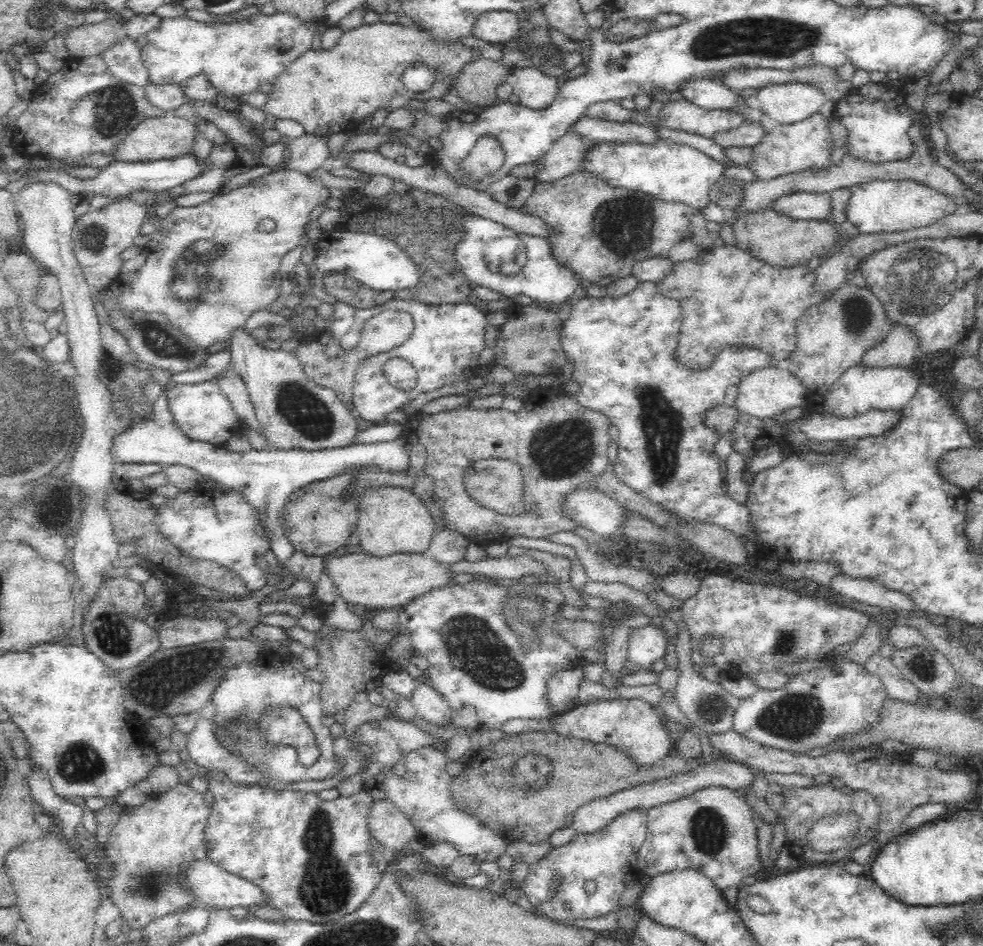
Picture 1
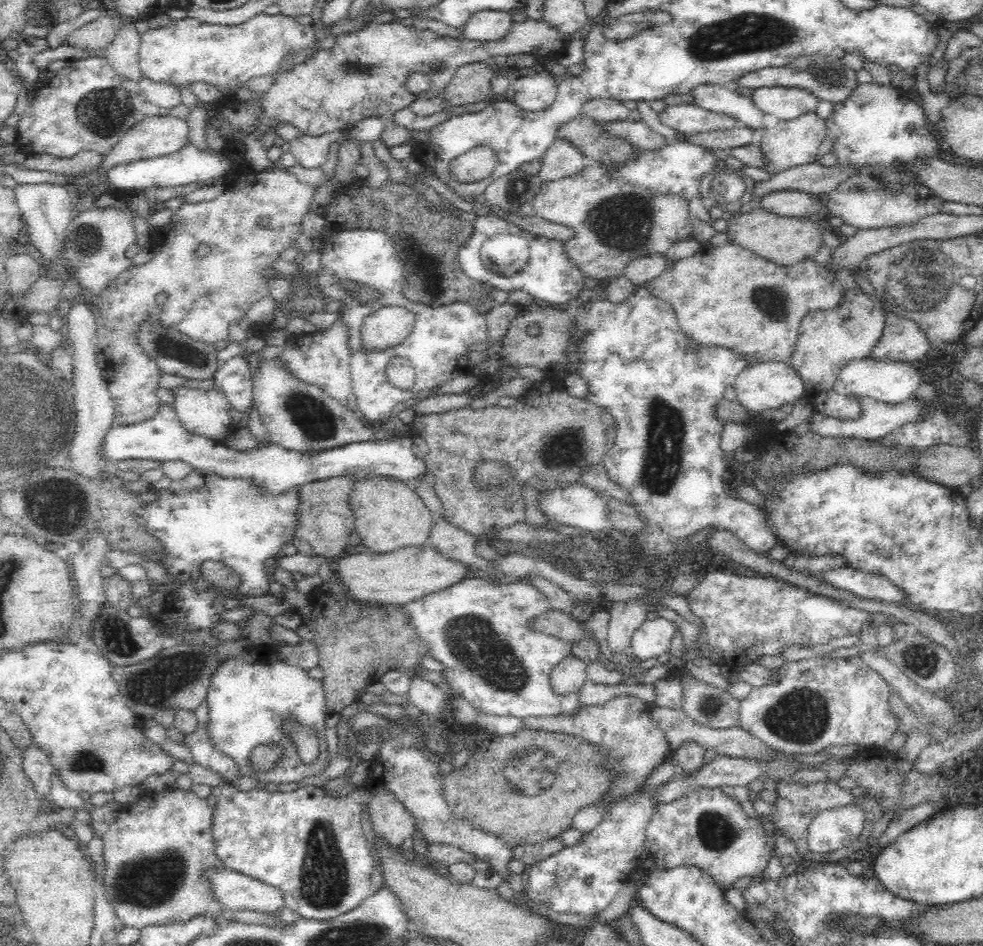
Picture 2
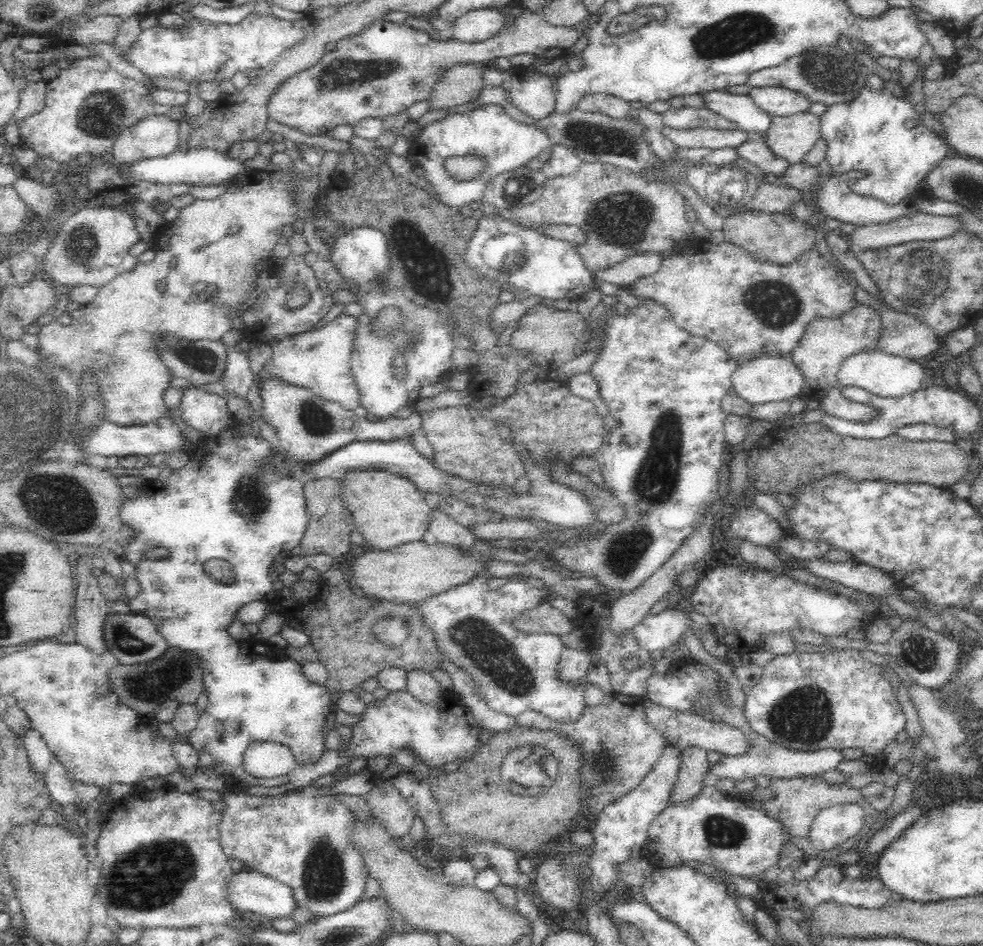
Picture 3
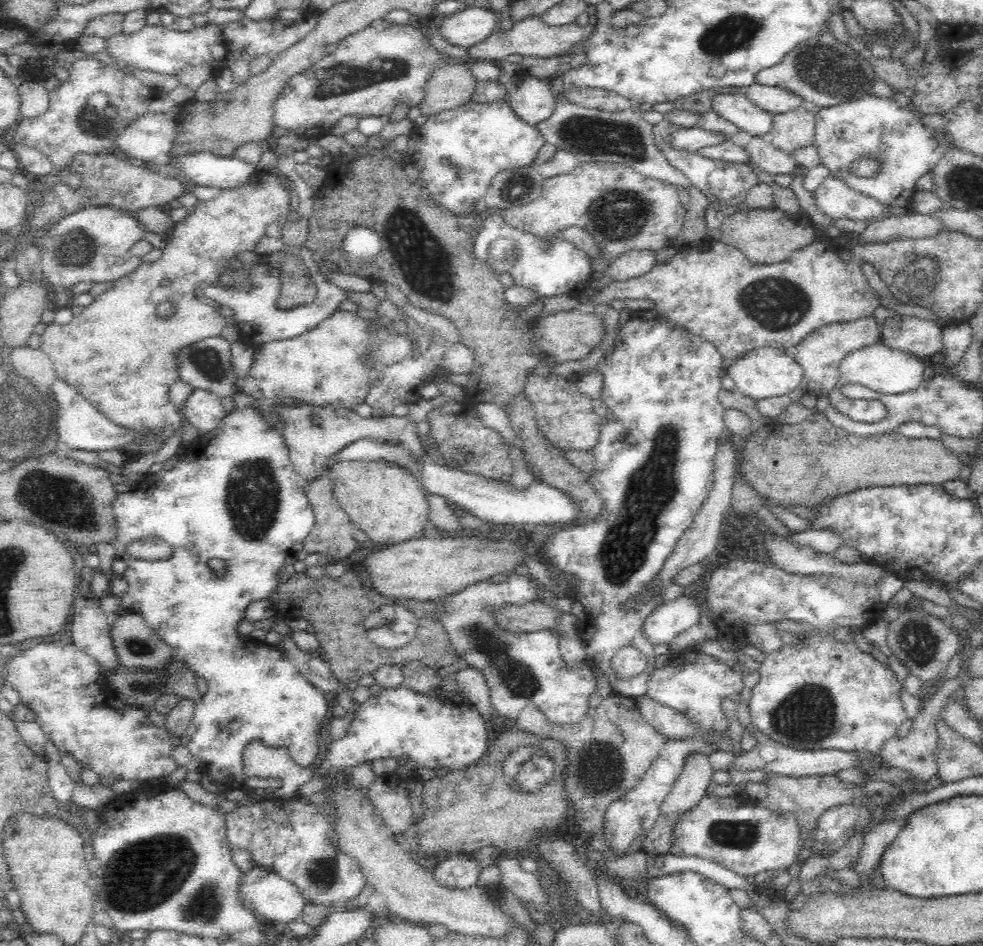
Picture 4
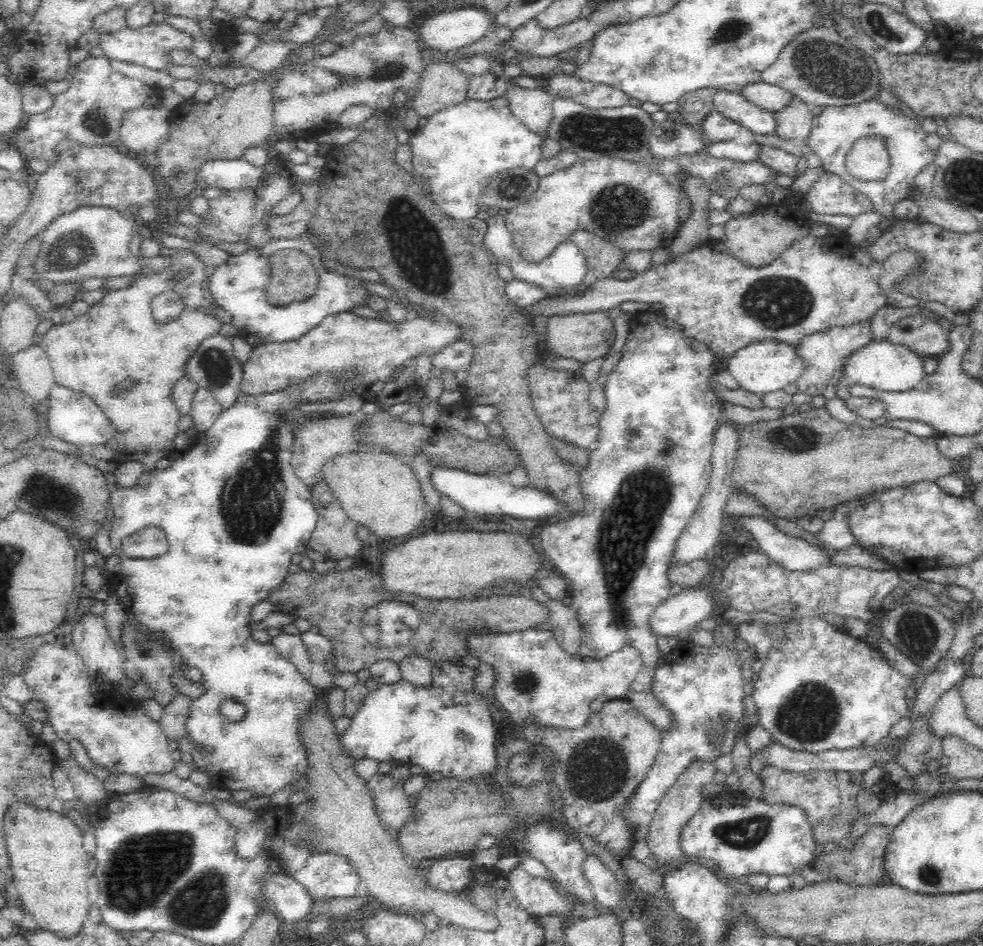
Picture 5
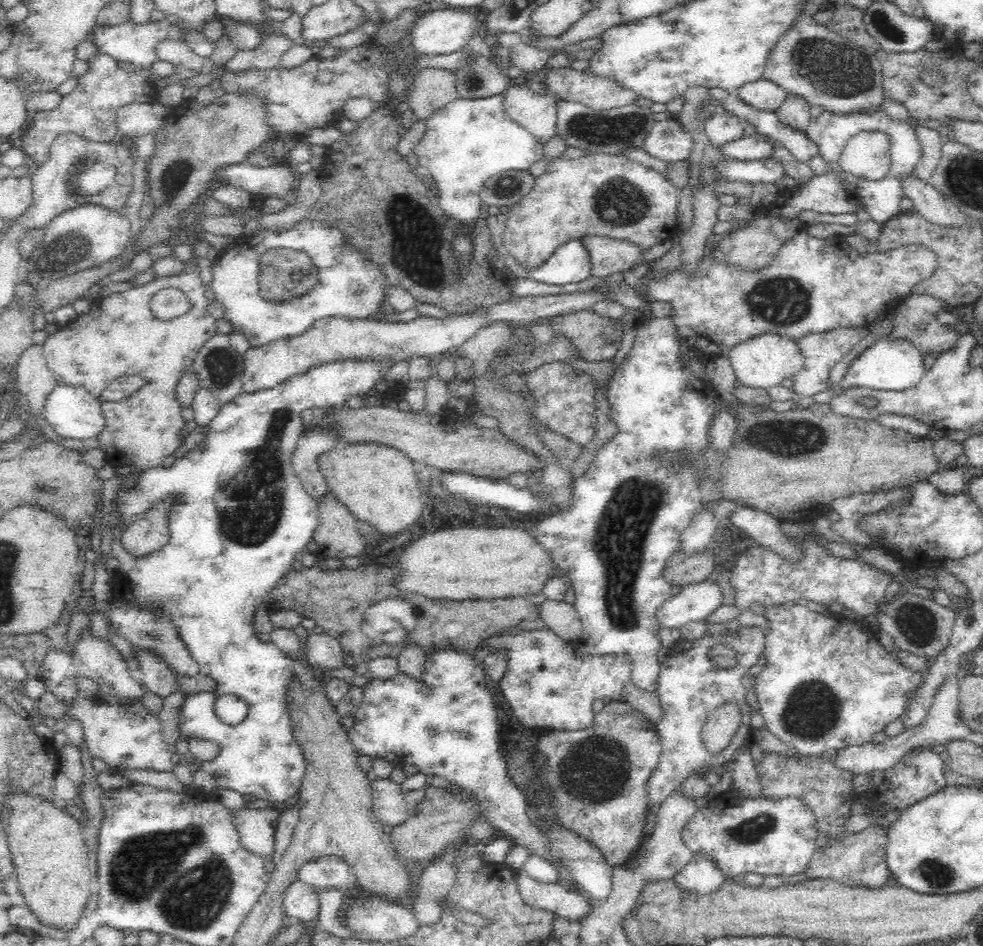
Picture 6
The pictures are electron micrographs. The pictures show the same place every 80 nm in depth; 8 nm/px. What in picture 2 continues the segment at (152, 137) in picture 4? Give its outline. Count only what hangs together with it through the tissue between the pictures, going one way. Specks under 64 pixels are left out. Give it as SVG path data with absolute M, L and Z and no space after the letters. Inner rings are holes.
M169 114L143 118L122 134L119 141L112 147L112 150L103 155L104 162L94 172L106 173L110 168L114 168L114 166L118 166L119 164L128 164L130 162L172 154L185 143L185 140L188 139L188 134L189 128L184 119Z

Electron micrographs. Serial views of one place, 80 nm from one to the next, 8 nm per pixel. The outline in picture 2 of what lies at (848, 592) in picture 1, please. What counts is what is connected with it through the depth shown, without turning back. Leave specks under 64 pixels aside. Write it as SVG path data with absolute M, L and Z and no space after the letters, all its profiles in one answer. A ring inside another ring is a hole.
M840 566L824 570L821 577L828 583L858 596L880 598L884 601L905 601L905 593L890 579L882 574L868 572L852 566Z

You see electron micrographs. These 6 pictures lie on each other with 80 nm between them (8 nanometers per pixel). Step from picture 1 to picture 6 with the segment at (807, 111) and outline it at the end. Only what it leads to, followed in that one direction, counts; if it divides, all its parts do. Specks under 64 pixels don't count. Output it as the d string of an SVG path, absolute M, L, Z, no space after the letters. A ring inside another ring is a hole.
M761 78L742 84L735 94L748 106L753 106L758 110L775 112L781 105L783 98L786 98L787 92L778 84Z

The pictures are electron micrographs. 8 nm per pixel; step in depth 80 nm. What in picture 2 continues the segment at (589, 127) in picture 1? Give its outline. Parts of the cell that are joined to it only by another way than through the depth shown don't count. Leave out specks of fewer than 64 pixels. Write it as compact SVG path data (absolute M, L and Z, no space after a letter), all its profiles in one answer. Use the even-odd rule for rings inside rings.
M614 121L606 122L606 129L612 133L618 133L620 137L626 137L638 147L650 152L660 152L662 148L666 148L670 140L663 137L662 134L654 132L649 126L642 121Z

